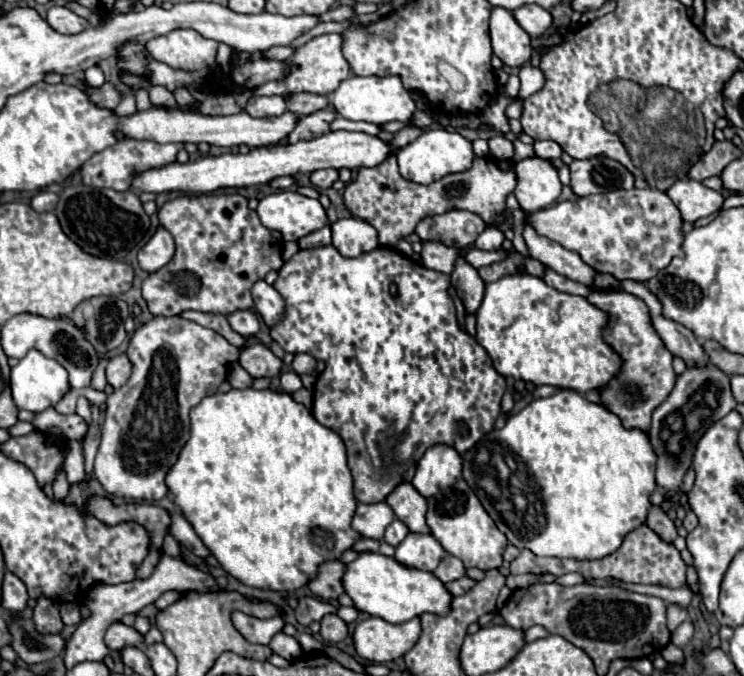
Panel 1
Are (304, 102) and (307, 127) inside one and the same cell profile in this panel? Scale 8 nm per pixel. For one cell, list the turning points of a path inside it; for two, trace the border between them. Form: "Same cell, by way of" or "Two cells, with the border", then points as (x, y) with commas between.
Two cells, with the border (300, 115), (312, 114), (312, 112), (322, 110), (322, 108), (326, 108), (326, 106), (329, 105)

